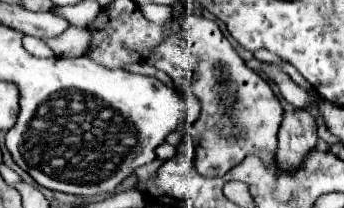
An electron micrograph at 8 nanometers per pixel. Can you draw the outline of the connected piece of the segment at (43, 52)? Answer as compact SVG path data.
M25 36L23 38L23 46L25 46L25 50L29 54L39 56L39 58L51 58L51 56L55 56L53 50L43 40L37 40L37 38L31 38L31 36Z

